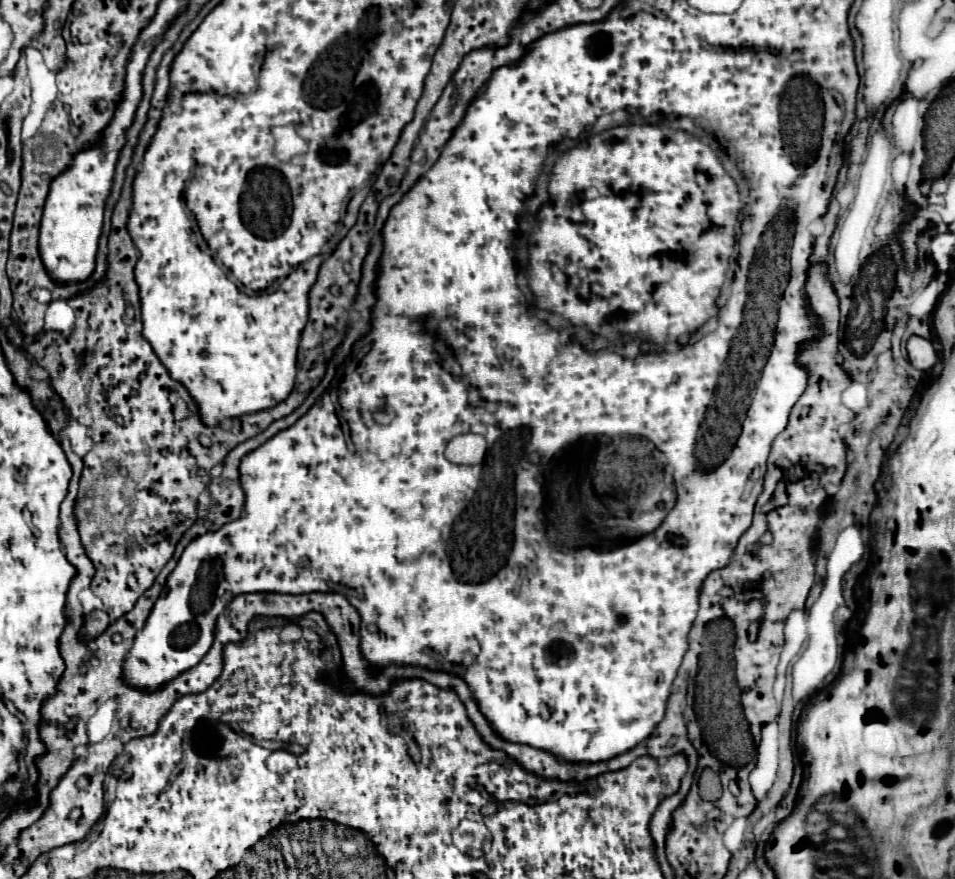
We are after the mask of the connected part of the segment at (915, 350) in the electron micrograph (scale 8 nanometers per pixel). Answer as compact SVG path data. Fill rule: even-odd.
M911 336L909 338L907 352L909 352L909 362L917 370L929 370L929 368L933 368L935 360L937 360L937 354L935 354L931 342L921 338L921 336Z

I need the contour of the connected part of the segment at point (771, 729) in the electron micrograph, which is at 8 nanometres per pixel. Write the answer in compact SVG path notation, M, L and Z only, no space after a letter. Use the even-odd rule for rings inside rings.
M776 721L765 725L761 732L761 741L757 748L756 767L749 776L751 788L757 798L763 798L765 792L771 788L771 780L778 769L776 740L778 738L778 724Z

